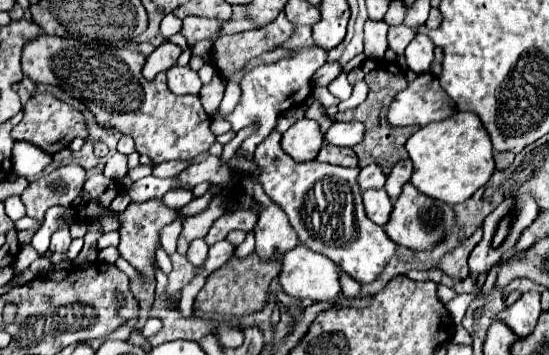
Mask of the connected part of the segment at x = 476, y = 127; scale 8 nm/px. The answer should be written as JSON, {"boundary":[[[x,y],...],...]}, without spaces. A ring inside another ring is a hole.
{"boundary":[[[456,112],[456,116],[450,116],[448,120],[432,122],[420,128],[406,142],[406,150],[414,162],[412,184],[416,184],[422,194],[438,198],[450,206],[470,198],[490,180],[496,168],[490,136],[474,112]]]}

